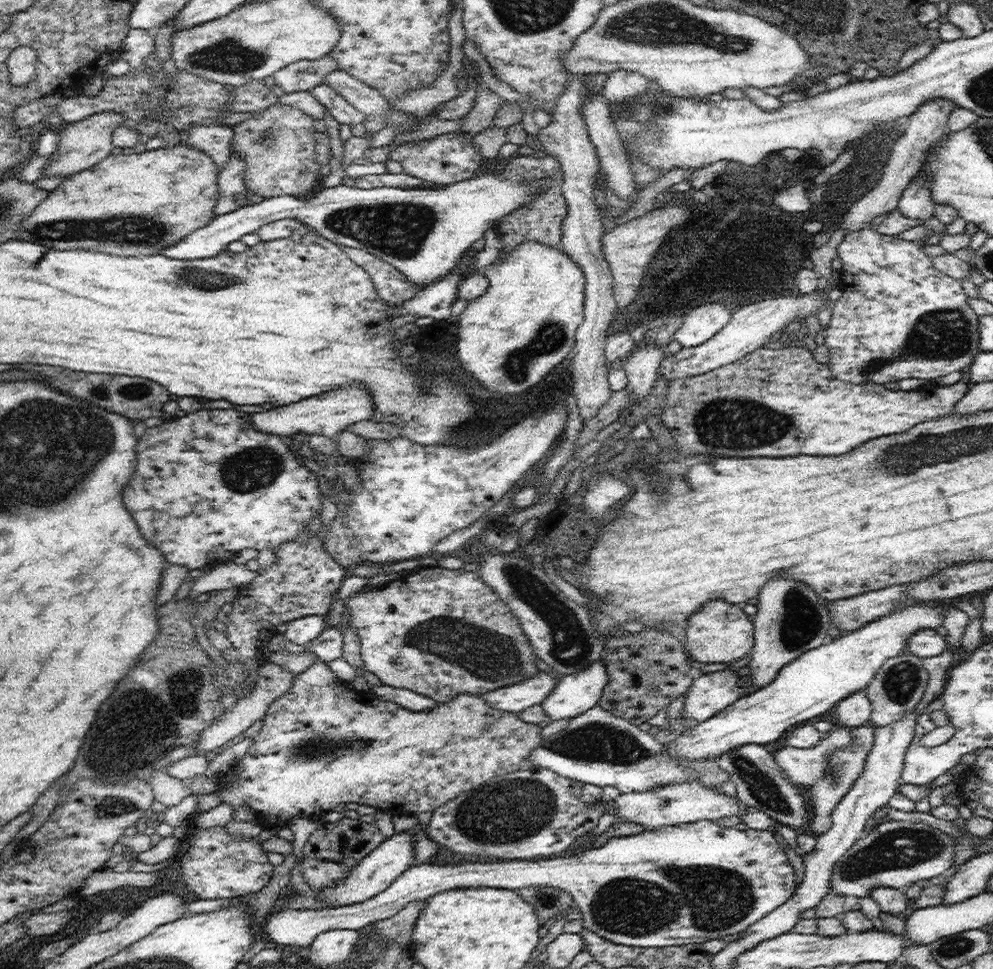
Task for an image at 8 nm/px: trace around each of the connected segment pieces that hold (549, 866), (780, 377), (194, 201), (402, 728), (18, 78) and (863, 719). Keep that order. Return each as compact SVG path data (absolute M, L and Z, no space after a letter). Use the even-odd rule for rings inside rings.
M696 821L679 825L664 825L644 829L640 834L612 837L604 846L585 848L569 857L554 859L514 859L507 861L468 861L460 864L412 865L392 884L367 901L326 909L271 909L263 923L262 933L275 943L310 947L317 935L327 930L358 930L373 922L384 920L400 912L409 902L427 900L433 894L452 888L492 886L518 890L527 886L554 886L570 893L581 911L583 926L614 944L641 948L704 944L709 940L742 933L780 905L797 890L796 872L788 861L784 846L774 837L774 830L738 830L722 828L716 821Z
M798 345L780 349L760 347L736 362L704 374L674 379L668 384L661 419L668 430L672 430L682 454L714 454L732 458L796 454L838 456L872 439L903 433L921 422L948 416L970 387L962 381L948 386L930 384L911 391L888 390L874 382L852 385L834 378L828 363L818 362L813 352Z
M186 145L147 150L142 153L111 154L103 161L66 177L29 215L18 232L18 240L56 246L58 250L88 248L116 256L152 256L162 253L193 230L214 220L219 197L217 164L204 151Z
M316 660L306 671L295 675L292 686L287 693L274 699L270 704L266 714L263 716L264 726L255 736L253 744L248 749L246 755L237 762L228 774L218 782L222 787L216 793L222 799L221 803L228 803L237 809L239 806L249 806L254 814L257 814L256 821L262 827L288 826L292 817L309 818L318 820L328 811L332 811L338 804L357 802L359 805L373 806L379 810L393 814L419 814L421 812L433 812L439 806L446 804L448 800L456 798L462 791L466 792L492 777L516 772L522 764L522 760L527 760L529 754L542 742L542 729L544 724L524 722L519 717L519 713L509 713L490 706L481 695L462 693L454 702L448 704L438 704L436 708L428 712L412 712L392 701L380 700L372 692L366 692L358 697L356 691L344 686L343 681L338 680L336 674L322 660Z
M28 46L14 49L6 59L8 68L8 84L19 86L29 85L36 74L37 55Z
M865 689L857 690L844 698L835 707L834 721L840 727L858 727L869 724L871 717L871 702Z

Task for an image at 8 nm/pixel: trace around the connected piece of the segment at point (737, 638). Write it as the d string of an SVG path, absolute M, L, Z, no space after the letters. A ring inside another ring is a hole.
M712 600L698 612L687 618L686 649L694 660L703 663L734 662L750 654L754 643L753 621L741 609L741 605Z

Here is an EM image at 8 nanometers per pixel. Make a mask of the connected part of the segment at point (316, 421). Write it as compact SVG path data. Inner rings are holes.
M348 386L344 390L332 390L328 394L318 394L316 398L305 398L302 402L294 402L289 405L278 405L278 407L266 411L252 413L249 421L253 427L265 433L281 436L297 436L306 433L321 434L328 438L337 438L339 434L356 424L359 420L369 420L373 415L372 396L364 386Z

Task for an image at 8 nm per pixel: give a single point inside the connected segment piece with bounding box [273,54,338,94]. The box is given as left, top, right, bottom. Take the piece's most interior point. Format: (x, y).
(304, 75)

